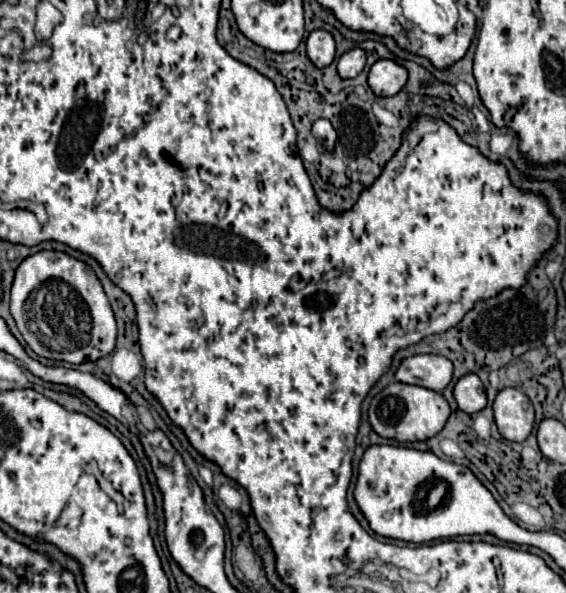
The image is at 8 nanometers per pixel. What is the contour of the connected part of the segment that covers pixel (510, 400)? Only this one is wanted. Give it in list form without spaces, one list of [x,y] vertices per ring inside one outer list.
[[[516,388],[498,392],[494,404],[494,420],[502,438],[510,442],[524,442],[534,426],[534,408],[528,396]]]

